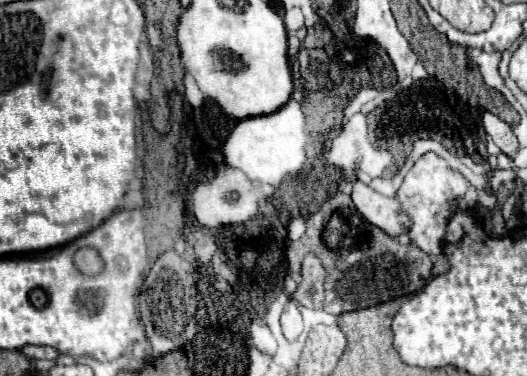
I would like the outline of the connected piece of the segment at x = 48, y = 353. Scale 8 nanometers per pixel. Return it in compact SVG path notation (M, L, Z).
M28 345L22 349L22 353L30 359L58 359L58 351L52 349L52 347L34 347L34 345Z

